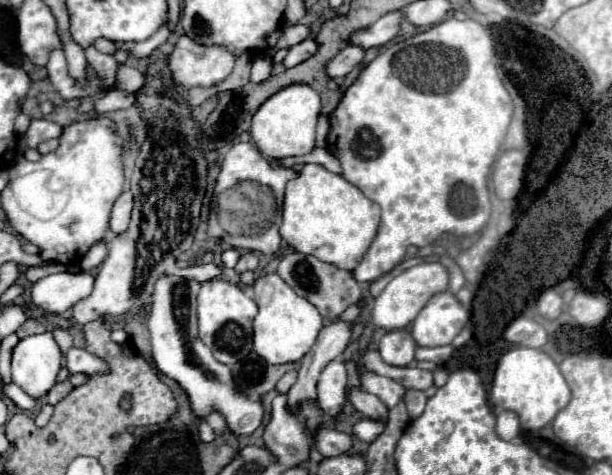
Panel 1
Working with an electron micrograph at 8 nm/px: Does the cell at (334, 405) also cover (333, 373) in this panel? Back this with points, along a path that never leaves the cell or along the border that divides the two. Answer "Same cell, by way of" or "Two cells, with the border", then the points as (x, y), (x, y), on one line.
Same cell, by way of (330, 399)

